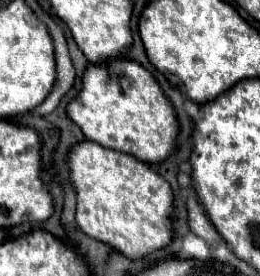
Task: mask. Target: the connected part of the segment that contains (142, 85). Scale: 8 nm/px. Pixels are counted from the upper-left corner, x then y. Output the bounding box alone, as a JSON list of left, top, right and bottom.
[66,57,178,163]

